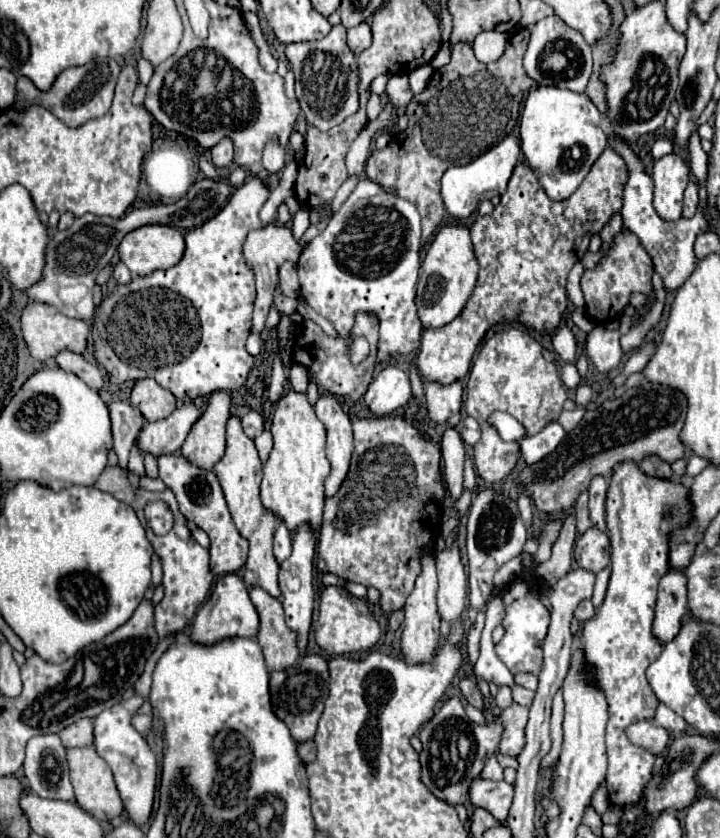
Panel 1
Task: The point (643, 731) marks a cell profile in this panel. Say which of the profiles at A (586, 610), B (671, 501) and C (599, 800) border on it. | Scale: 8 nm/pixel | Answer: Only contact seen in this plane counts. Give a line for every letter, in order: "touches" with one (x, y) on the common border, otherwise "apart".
A: apart
B: touches (634, 743)
C: apart

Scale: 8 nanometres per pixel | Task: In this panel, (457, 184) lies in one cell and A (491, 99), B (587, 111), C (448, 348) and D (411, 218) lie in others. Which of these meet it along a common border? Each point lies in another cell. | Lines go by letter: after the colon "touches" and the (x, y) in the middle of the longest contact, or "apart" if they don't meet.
A: touches (463, 165)
B: touches (519, 146)
C: touches (509, 178)
D: apart

